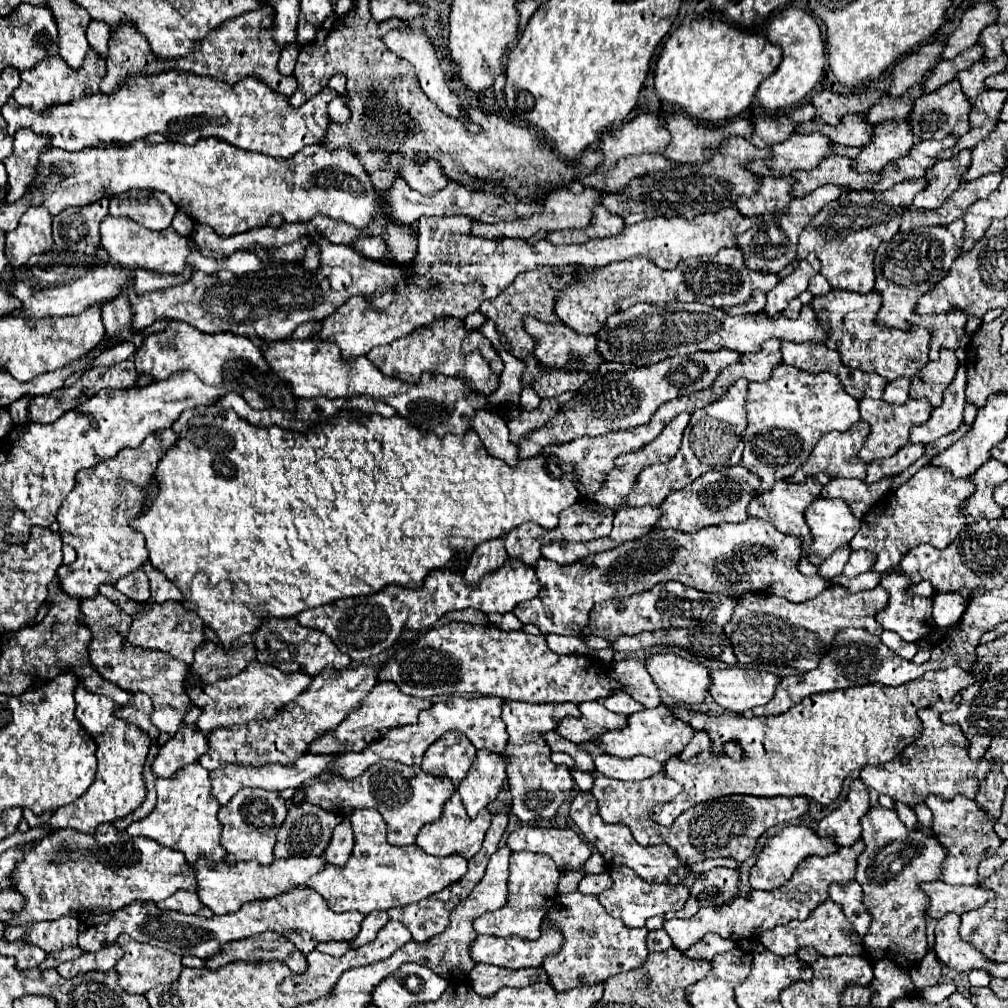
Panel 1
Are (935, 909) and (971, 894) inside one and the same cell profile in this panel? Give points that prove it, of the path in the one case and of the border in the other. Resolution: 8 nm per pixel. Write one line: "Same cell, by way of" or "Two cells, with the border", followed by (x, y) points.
Same cell, by way of (951, 900)

